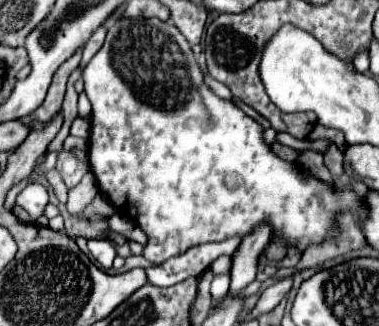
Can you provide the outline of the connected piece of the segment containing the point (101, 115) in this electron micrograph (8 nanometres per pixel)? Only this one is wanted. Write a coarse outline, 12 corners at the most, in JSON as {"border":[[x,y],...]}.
{"border":[[117,19],[83,71],[89,165],[161,265],[357,213],[203,83],[183,33]]}

